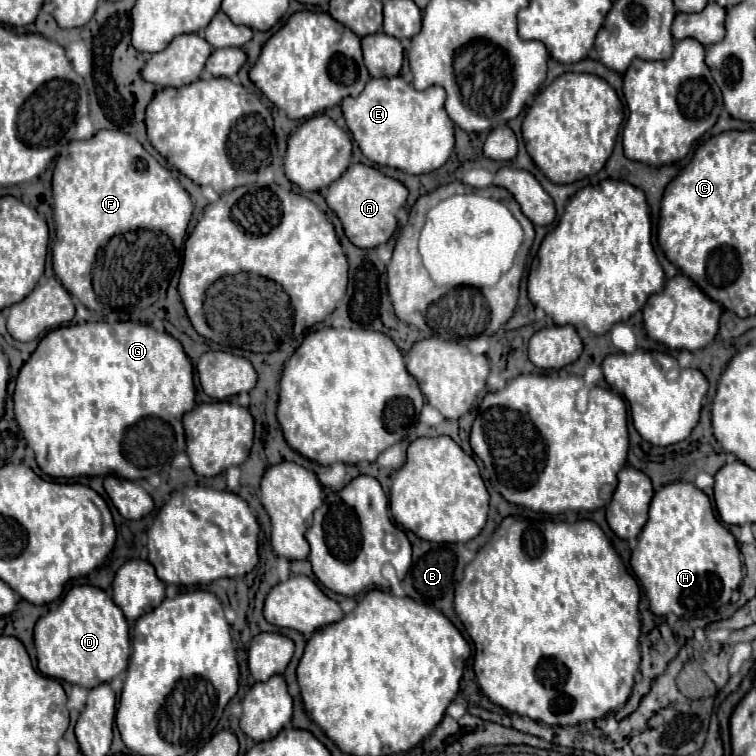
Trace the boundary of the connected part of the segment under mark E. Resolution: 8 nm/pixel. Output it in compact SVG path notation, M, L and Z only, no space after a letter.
M393 76L393 78L371 78L365 90L357 98L353 96L345 98L341 102L341 108L343 108L347 128L351 130L361 152L371 162L381 166L393 166L409 174L425 174L443 166L453 152L453 144L455 144L453 122L447 116L443 102L445 102L445 88L431 86L427 90L415 90L413 84L405 82L401 76Z

